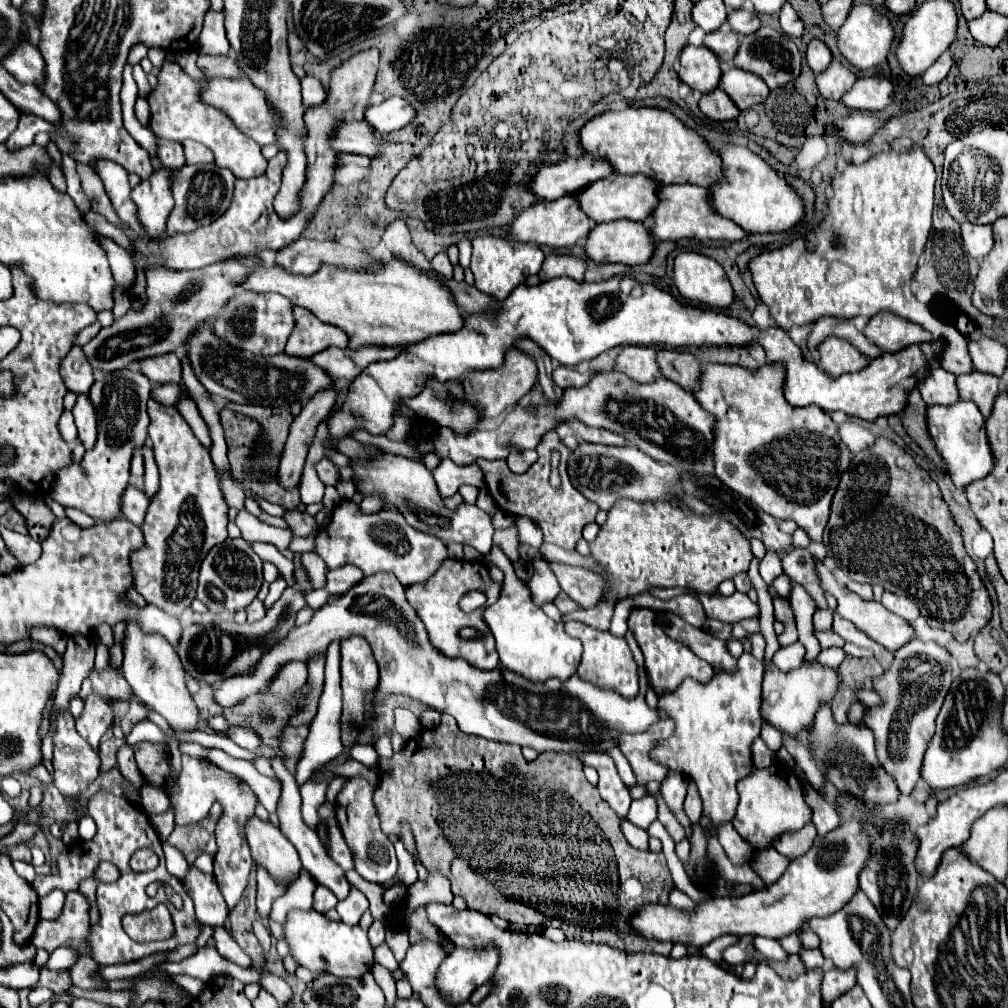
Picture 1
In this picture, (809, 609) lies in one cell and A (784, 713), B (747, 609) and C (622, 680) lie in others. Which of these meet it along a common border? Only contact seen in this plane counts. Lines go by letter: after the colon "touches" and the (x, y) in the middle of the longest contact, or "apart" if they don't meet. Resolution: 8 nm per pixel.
A: touches (808, 663)
B: apart
C: apart

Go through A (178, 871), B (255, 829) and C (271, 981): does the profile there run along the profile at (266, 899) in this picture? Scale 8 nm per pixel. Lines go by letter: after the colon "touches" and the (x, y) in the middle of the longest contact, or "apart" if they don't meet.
A: apart
B: touches (271, 876)
C: apart

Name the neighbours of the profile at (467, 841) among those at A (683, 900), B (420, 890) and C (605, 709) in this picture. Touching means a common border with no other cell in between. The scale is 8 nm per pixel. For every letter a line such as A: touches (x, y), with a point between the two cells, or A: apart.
A: touches (669, 894)
B: touches (446, 877)
C: touches (478, 735)

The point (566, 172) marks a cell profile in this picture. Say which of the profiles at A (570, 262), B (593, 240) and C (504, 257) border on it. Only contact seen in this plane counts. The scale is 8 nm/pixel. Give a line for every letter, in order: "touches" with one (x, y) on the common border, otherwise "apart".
A: apart
B: apart
C: apart

